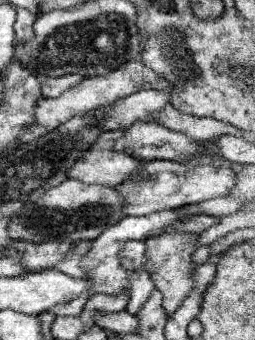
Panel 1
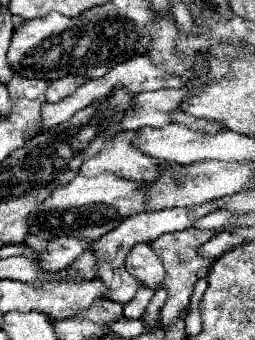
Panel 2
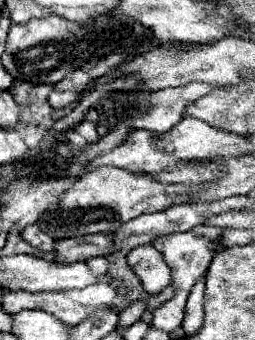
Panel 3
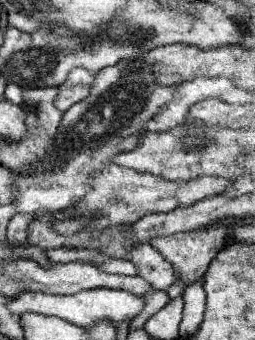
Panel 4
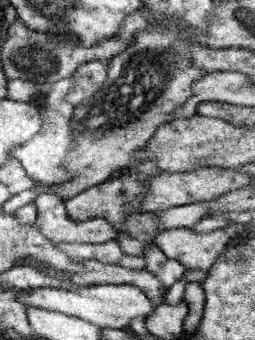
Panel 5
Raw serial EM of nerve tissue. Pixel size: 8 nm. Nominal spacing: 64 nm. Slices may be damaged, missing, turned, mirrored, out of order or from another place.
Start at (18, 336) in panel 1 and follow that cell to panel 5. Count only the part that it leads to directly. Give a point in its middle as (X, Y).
(70, 334)

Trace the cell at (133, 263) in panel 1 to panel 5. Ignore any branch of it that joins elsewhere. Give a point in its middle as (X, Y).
(170, 272)

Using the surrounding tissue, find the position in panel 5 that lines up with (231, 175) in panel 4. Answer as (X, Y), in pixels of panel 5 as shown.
(237, 172)

